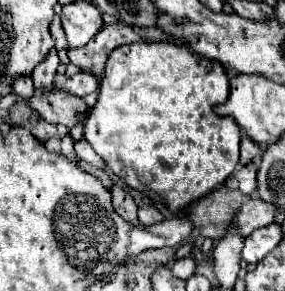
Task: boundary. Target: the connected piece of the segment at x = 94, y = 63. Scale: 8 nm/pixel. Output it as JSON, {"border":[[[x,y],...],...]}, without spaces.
{"border":[[[104,25],[100,29],[100,33],[94,39],[90,39],[90,43],[86,43],[80,49],[70,49],[68,51],[68,57],[82,71],[88,71],[92,75],[98,75],[98,79],[100,79],[104,75],[104,67],[106,67],[108,55],[116,47],[114,37],[116,37],[116,27]]]}

